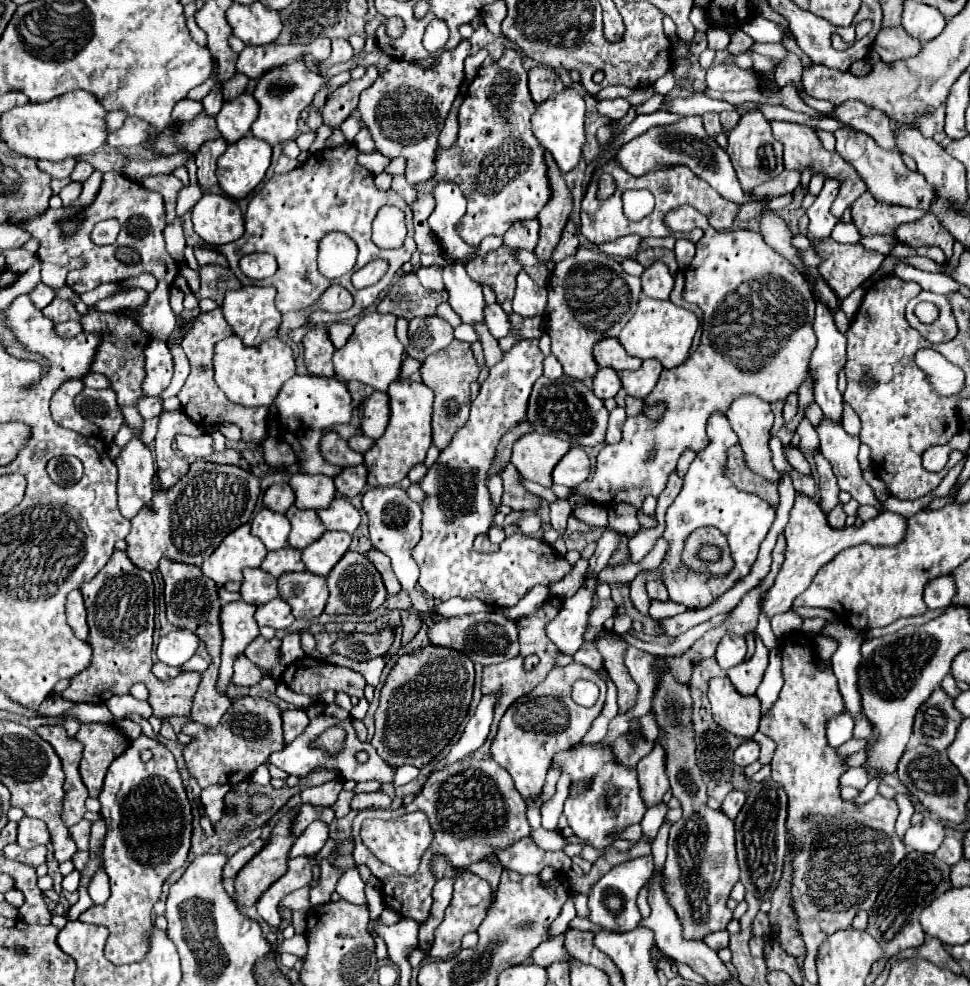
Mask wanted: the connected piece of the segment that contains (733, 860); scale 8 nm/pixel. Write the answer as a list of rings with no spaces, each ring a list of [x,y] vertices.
[[[663,676],[659,682],[659,688],[655,692],[653,700],[653,714],[659,724],[659,740],[667,750],[667,776],[671,782],[673,796],[679,798],[683,816],[679,822],[671,826],[669,832],[669,854],[665,862],[665,880],[669,880],[669,902],[673,910],[679,916],[679,922],[683,924],[683,938],[685,940],[703,940],[707,934],[725,930],[727,924],[733,920],[733,912],[725,908],[725,902],[729,898],[731,888],[739,880],[739,866],[737,866],[737,856],[735,856],[735,828],[733,820],[723,816],[721,810],[711,810],[707,806],[707,790],[701,778],[701,770],[697,768],[695,762],[695,742],[693,742],[693,722],[691,722],[691,710],[693,710],[693,700],[691,692],[685,684],[679,684],[671,676]]]

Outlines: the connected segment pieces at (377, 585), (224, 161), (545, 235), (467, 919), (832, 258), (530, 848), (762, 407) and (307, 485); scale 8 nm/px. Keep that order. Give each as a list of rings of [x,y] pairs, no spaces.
[[[353,550],[345,552],[345,556],[329,572],[327,586],[329,586],[329,600],[325,606],[327,614],[367,614],[379,608],[387,598],[387,590],[381,582],[381,574],[377,572],[377,568],[367,560],[367,556]]]
[[[245,136],[227,146],[217,160],[221,190],[233,200],[245,198],[265,176],[271,162],[271,146],[255,136]]]
[[[547,152],[545,160],[547,160],[547,168],[549,168],[549,182],[551,182],[553,194],[537,218],[541,224],[541,232],[539,232],[539,244],[535,248],[535,254],[539,256],[539,260],[551,260],[551,254],[561,240],[561,232],[569,220],[569,212],[573,206],[573,200],[571,200],[569,188],[565,186],[563,174],[559,172],[559,168],[549,152]]]
[[[435,856],[433,862],[433,872],[435,876],[453,876],[455,884],[453,884],[453,900],[449,904],[449,908],[445,910],[445,918],[443,922],[435,928],[435,938],[431,942],[431,950],[429,956],[431,958],[447,958],[451,954],[457,954],[461,950],[461,938],[467,932],[475,932],[479,928],[479,924],[485,920],[489,906],[491,906],[491,884],[487,884],[487,880],[475,876],[473,872],[457,872],[451,864],[447,864],[445,856]]]
[[[833,238],[813,244],[813,250],[823,256],[823,264],[817,270],[841,300],[875,274],[881,264],[879,252],[867,250],[861,244],[839,244]]]
[[[531,836],[515,842],[505,850],[499,850],[497,858],[503,862],[505,868],[519,874],[539,874],[545,866],[551,866],[561,872],[571,870],[571,858],[565,852],[541,850]]]
[[[751,394],[749,396],[739,396],[731,404],[731,408],[727,410],[727,418],[729,418],[731,428],[739,436],[739,446],[743,448],[743,454],[745,454],[743,458],[745,458],[747,468],[751,468],[751,472],[763,476],[765,480],[779,482],[779,472],[771,462],[771,450],[769,450],[769,430],[773,426],[773,412],[771,412],[769,402],[759,400],[757,396],[751,396]]]
[[[293,474],[289,480],[297,500],[295,506],[299,508],[327,508],[329,502],[335,498],[335,484],[331,476],[325,474]]]

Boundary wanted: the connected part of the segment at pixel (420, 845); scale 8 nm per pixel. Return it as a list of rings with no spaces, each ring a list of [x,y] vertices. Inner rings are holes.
[[[411,812],[401,816],[399,820],[393,822],[383,822],[383,820],[367,820],[361,828],[361,838],[365,842],[367,848],[371,848],[371,852],[385,864],[389,864],[391,868],[395,868],[399,874],[411,876],[413,872],[417,872],[419,860],[423,856],[423,852],[429,848],[433,840],[433,830],[427,820],[427,816],[423,812]]]

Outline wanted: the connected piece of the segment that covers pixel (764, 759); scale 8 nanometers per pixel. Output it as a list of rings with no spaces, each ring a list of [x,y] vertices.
[[[757,732],[757,734],[753,736],[753,740],[760,746],[759,762],[761,762],[761,764],[770,764],[775,752],[775,742],[773,742],[769,736],[763,736],[761,732]]]

